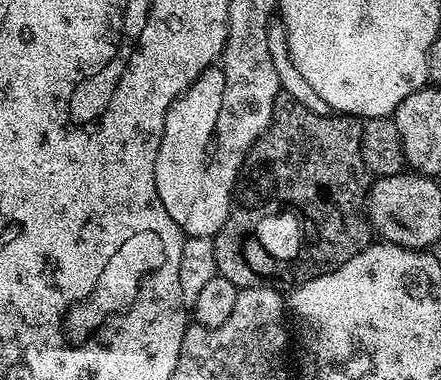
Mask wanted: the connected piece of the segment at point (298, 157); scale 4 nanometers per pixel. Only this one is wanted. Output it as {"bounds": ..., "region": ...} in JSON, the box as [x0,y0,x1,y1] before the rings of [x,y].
{"bounds":[212,98,374,290],"region":[[[291,98],[277,103],[272,112],[272,120],[268,124],[272,127],[272,132],[269,132],[264,140],[258,137],[256,150],[252,152],[244,170],[243,183],[240,184],[238,189],[240,194],[237,196],[240,208],[236,208],[236,216],[232,216],[232,224],[228,224],[228,228],[224,228],[224,236],[220,236],[220,240],[212,244],[217,273],[221,277],[224,275],[230,283],[236,284],[237,289],[274,288],[291,290],[297,284],[305,284],[314,278],[338,270],[346,262],[350,262],[350,258],[354,258],[354,254],[361,252],[374,240],[373,229],[366,219],[366,184],[365,186],[363,184],[366,169],[360,157],[360,133],[357,125],[352,125],[355,123],[351,119],[340,114],[314,114],[314,110],[306,110],[306,106],[302,106],[297,100]]]}

